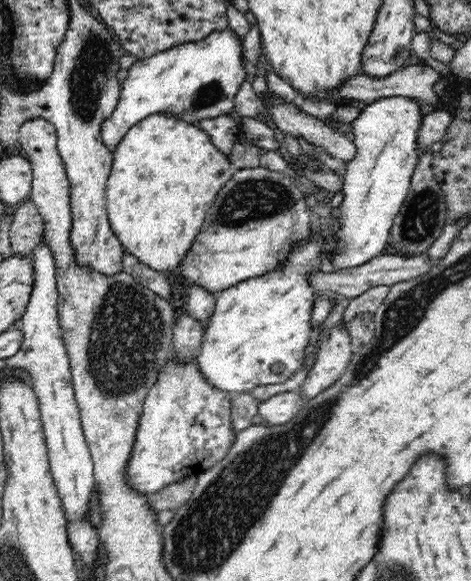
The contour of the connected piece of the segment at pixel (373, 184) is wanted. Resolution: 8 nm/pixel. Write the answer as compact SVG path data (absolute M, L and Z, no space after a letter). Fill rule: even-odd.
M387 97L375 100L367 104L359 116L351 124L351 136L357 148L356 157L347 164L344 173L343 201L334 209L333 214L337 221L337 231L334 233L334 247L331 263L335 270L347 269L347 267L359 267L363 263L387 252L388 236L392 229L392 223L399 213L409 187L411 177L420 159L417 150L417 131L421 127L423 113L419 106L421 101L409 97Z

